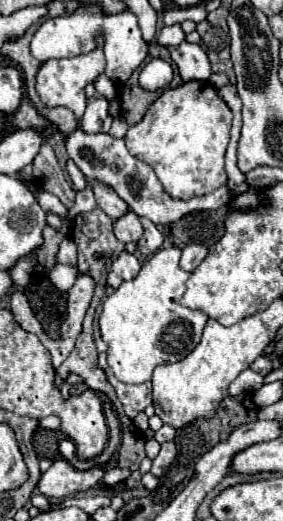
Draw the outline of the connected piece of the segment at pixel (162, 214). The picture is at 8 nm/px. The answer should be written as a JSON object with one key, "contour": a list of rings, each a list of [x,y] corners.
{"contour":[[[82,129],[72,131],[66,137],[66,151],[70,155],[70,159],[80,167],[80,171],[86,175],[86,179],[96,179],[106,183],[108,187],[112,187],[126,203],[128,207],[140,215],[140,217],[148,217],[150,221],[154,221],[156,225],[166,225],[166,223],[174,223],[180,217],[192,213],[192,211],[202,211],[202,209],[218,209],[222,205],[228,205],[232,199],[232,191],[228,185],[202,195],[202,197],[194,197],[188,201],[180,201],[180,199],[172,199],[160,185],[158,177],[154,175],[154,171],[150,171],[152,167],[142,163],[140,159],[132,157],[130,151],[124,145],[124,139],[116,139],[110,137],[108,133],[96,133],[96,135],[88,135]]]}

